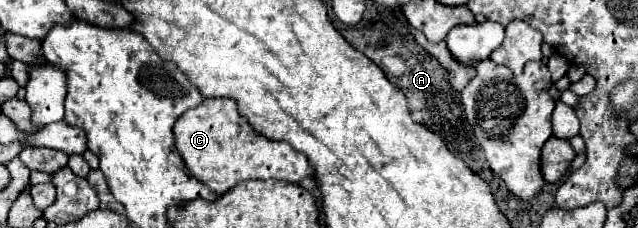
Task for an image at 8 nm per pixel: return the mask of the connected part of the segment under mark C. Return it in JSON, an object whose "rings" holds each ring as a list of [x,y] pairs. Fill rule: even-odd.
{"rings":[[[205,98],[199,106],[183,112],[173,124],[175,146],[189,168],[189,172],[215,194],[223,194],[243,180],[287,180],[299,182],[311,178],[313,170],[305,154],[293,150],[285,142],[269,140],[255,134],[245,116],[235,110],[235,100],[231,98]]]}

